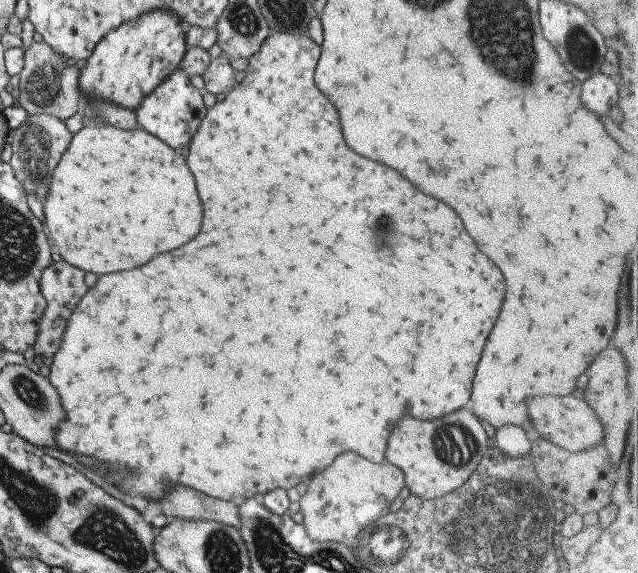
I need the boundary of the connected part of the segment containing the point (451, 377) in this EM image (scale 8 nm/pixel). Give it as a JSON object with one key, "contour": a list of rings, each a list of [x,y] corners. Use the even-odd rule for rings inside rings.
{"contour":[[[273,32],[271,33],[260,46],[260,49],[248,58],[248,66],[246,69],[245,79],[234,86],[234,89],[225,95],[225,99],[217,101],[214,107],[207,109],[203,122],[200,124],[199,130],[195,133],[195,137],[189,143],[190,153],[186,158],[188,161],[188,167],[196,179],[196,187],[198,187],[198,193],[200,193],[200,199],[202,199],[202,205],[204,205],[204,223],[202,223],[202,229],[200,233],[196,235],[196,239],[192,239],[190,243],[186,243],[184,247],[176,249],[176,251],[170,251],[170,253],[164,253],[164,255],[158,255],[156,259],[152,259],[150,263],[146,263],[144,267],[138,267],[138,269],[132,269],[132,271],[120,271],[120,273],[112,273],[112,275],[104,275],[98,279],[98,283],[86,292],[86,295],[81,299],[77,308],[73,311],[73,314],[69,317],[61,346],[53,357],[53,364],[51,366],[51,375],[49,382],[58,390],[61,404],[67,413],[67,417],[63,420],[60,426],[59,432],[56,436],[57,447],[60,450],[69,452],[71,455],[80,454],[90,457],[96,457],[100,461],[108,461],[112,465],[112,471],[108,473],[108,477],[104,477],[108,483],[113,484],[124,493],[129,495],[136,495],[137,497],[146,497],[148,501],[158,501],[163,498],[164,491],[168,490],[166,487],[174,485],[174,483],[182,483],[182,485],[188,485],[200,493],[221,499],[234,502],[239,506],[244,500],[250,499],[252,496],[258,495],[258,493],[265,494],[276,488],[282,488],[288,490],[291,487],[295,487],[298,483],[306,483],[313,478],[314,474],[317,474],[321,469],[328,467],[340,453],[344,451],[354,451],[358,455],[362,455],[364,459],[371,461],[372,463],[379,464],[385,460],[386,453],[386,441],[388,441],[388,435],[394,427],[394,423],[410,413],[418,419],[436,419],[436,417],[442,417],[448,415],[460,407],[464,407],[470,399],[470,389],[472,389],[472,379],[474,379],[474,371],[476,371],[476,365],[480,361],[480,353],[486,345],[486,339],[500,315],[500,307],[502,307],[502,301],[504,301],[504,277],[500,273],[500,269],[486,257],[482,255],[482,251],[476,247],[474,239],[464,231],[464,225],[462,221],[458,219],[456,211],[452,207],[448,207],[446,203],[442,201],[434,201],[432,197],[426,197],[422,191],[412,191],[410,193],[410,183],[398,173],[398,171],[392,171],[390,167],[384,167],[380,163],[374,163],[370,159],[364,159],[360,155],[356,155],[354,151],[346,149],[346,143],[344,143],[344,135],[340,131],[340,119],[338,119],[338,113],[334,109],[334,105],[320,93],[320,89],[314,85],[314,74],[318,59],[321,54],[321,46],[319,46],[313,39],[310,39],[308,34],[296,35],[296,33],[284,33]],[[424,249],[430,251],[434,249],[434,255],[438,253],[440,257],[424,257]]]}

